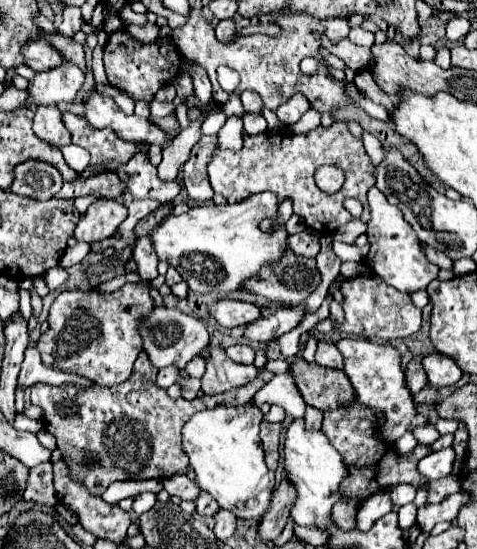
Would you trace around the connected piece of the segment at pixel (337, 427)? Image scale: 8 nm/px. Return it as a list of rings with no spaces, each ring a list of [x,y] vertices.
[[[353,403],[353,407],[339,407],[337,411],[323,411],[323,427],[321,431],[327,435],[327,439],[333,443],[333,447],[341,453],[343,463],[349,471],[349,477],[345,477],[345,483],[341,485],[341,503],[335,503],[333,507],[333,523],[339,527],[351,531],[355,527],[355,515],[363,501],[371,497],[373,493],[387,491],[393,485],[407,483],[413,485],[415,489],[425,487],[427,489],[427,503],[441,503],[445,497],[459,493],[461,491],[461,481],[457,477],[445,477],[437,481],[425,479],[417,471],[419,459],[431,453],[429,445],[417,445],[413,451],[399,455],[393,447],[393,443],[387,443],[379,435],[379,427],[383,425],[383,417],[379,417],[371,407],[363,403]]]

